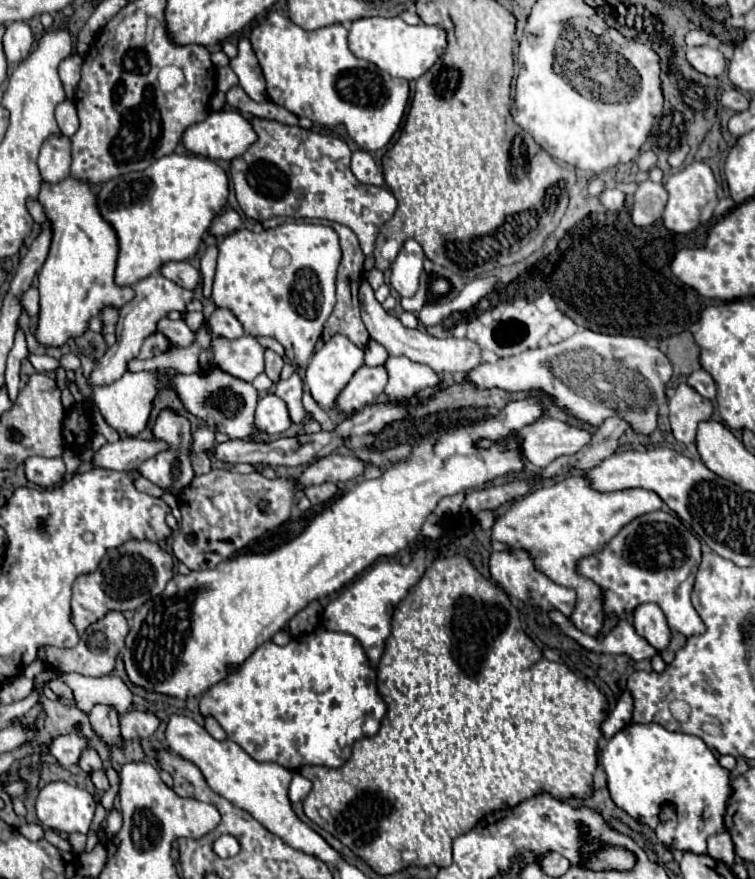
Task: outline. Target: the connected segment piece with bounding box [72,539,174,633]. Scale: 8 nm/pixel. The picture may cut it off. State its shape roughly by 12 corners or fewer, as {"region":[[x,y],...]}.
{"region":[[158,543],[110,549],[72,587],[82,633],[108,611],[136,611],[174,577]]}

